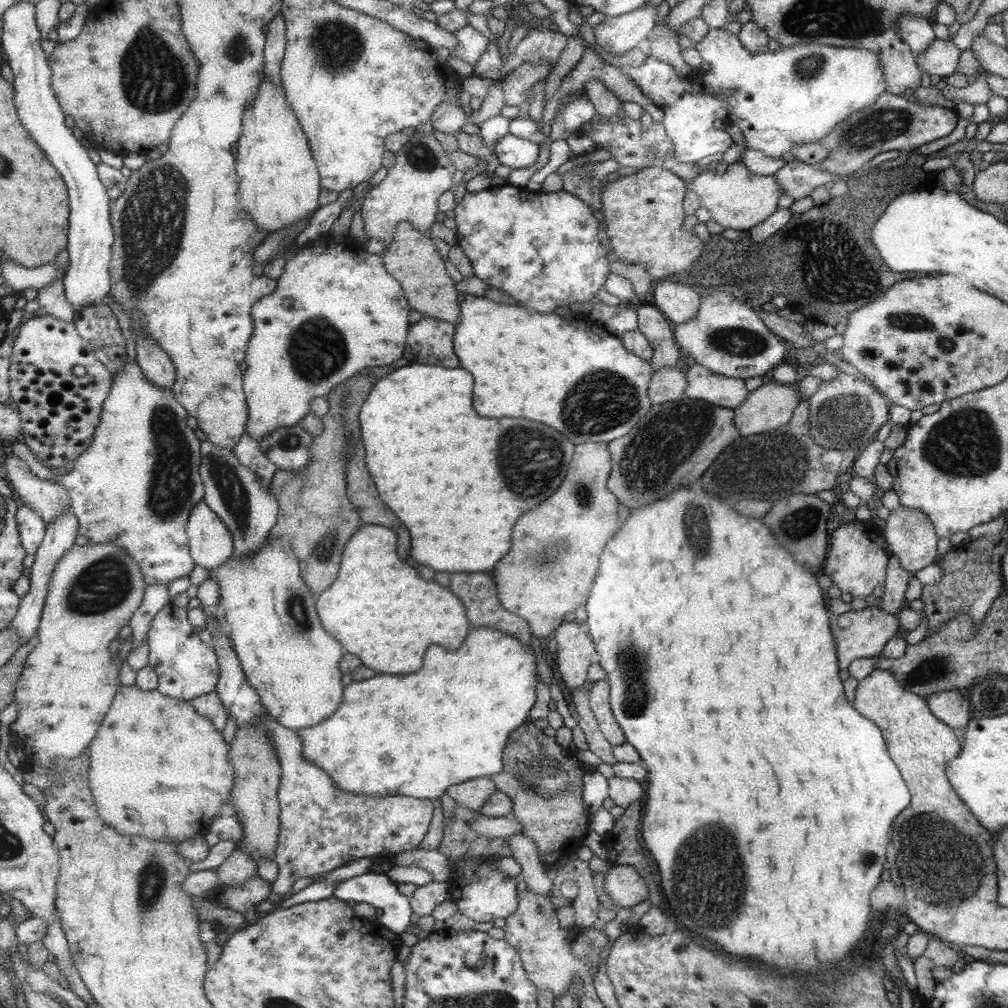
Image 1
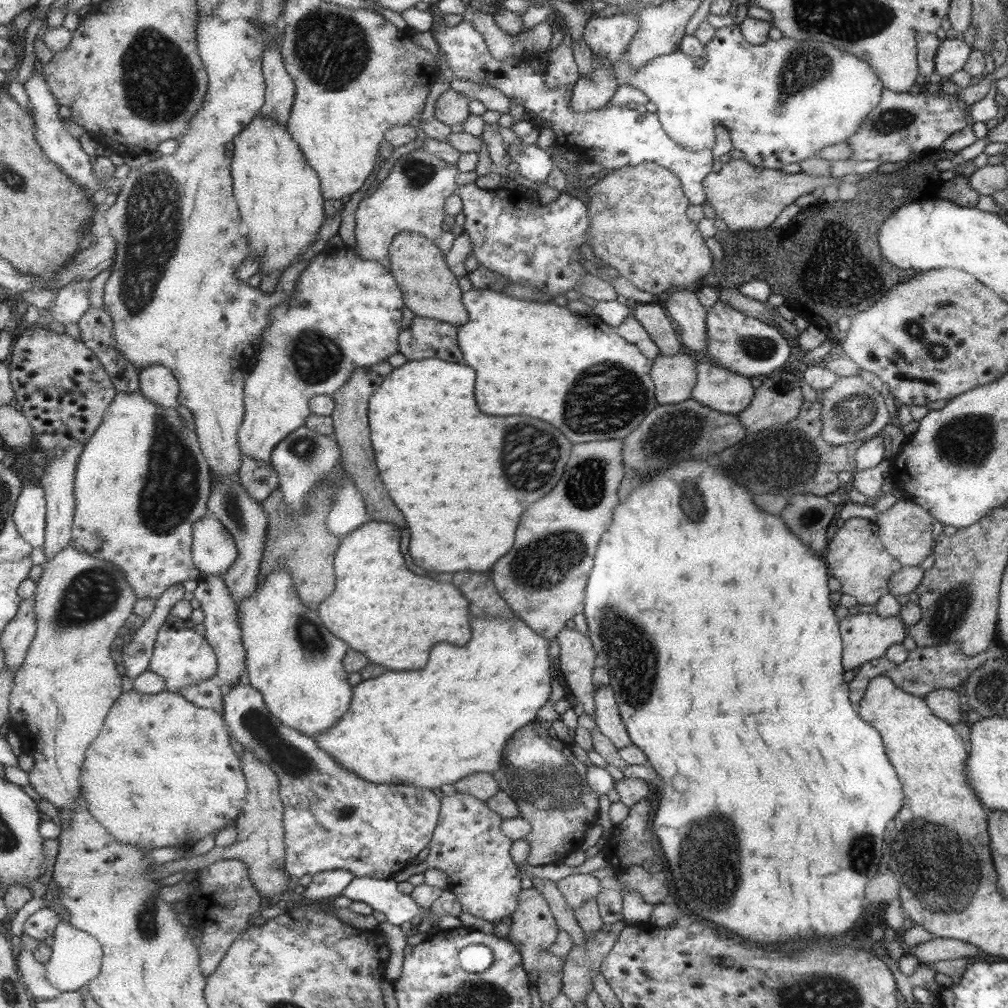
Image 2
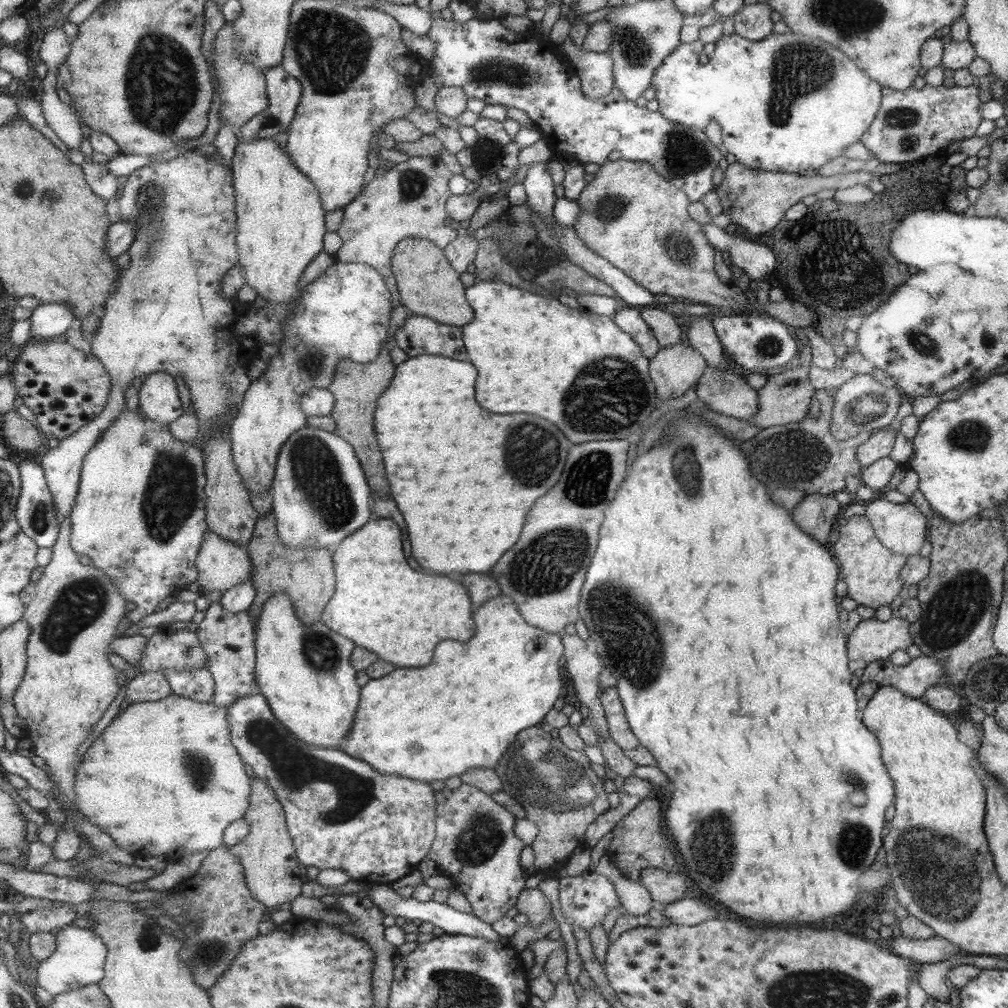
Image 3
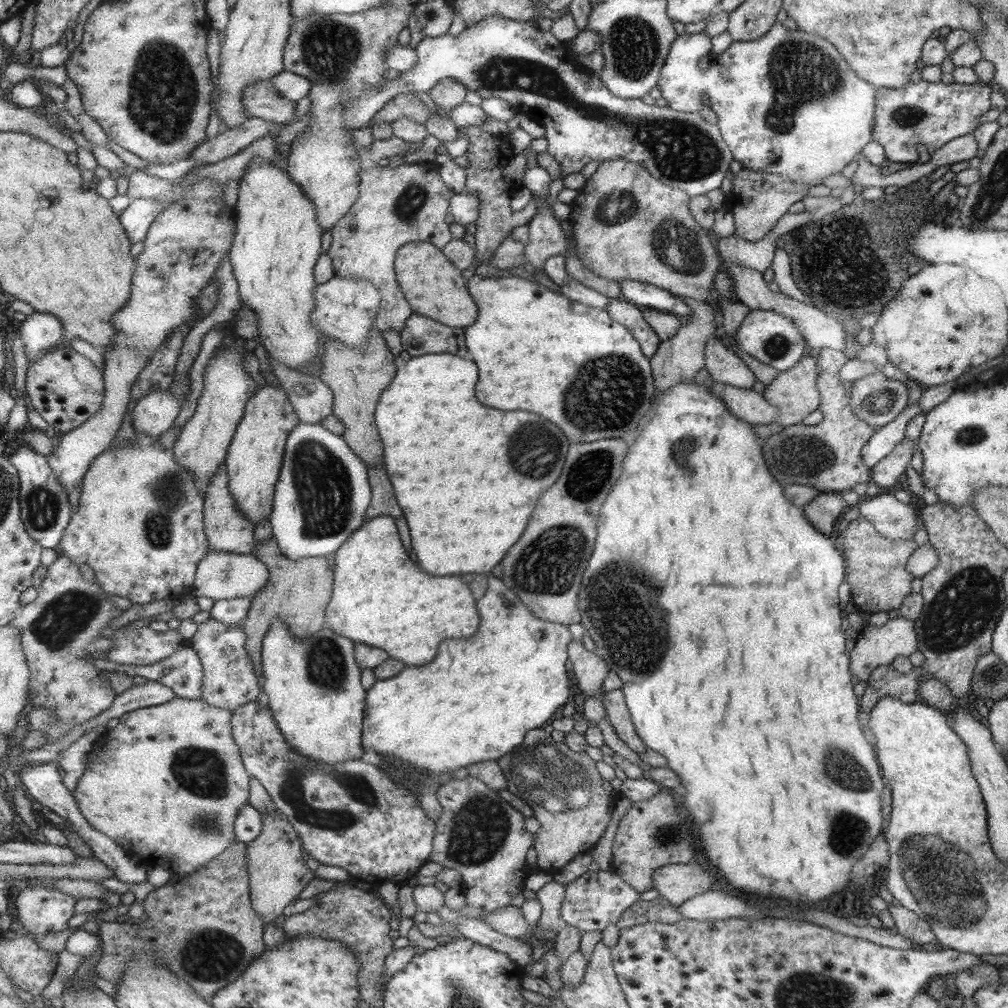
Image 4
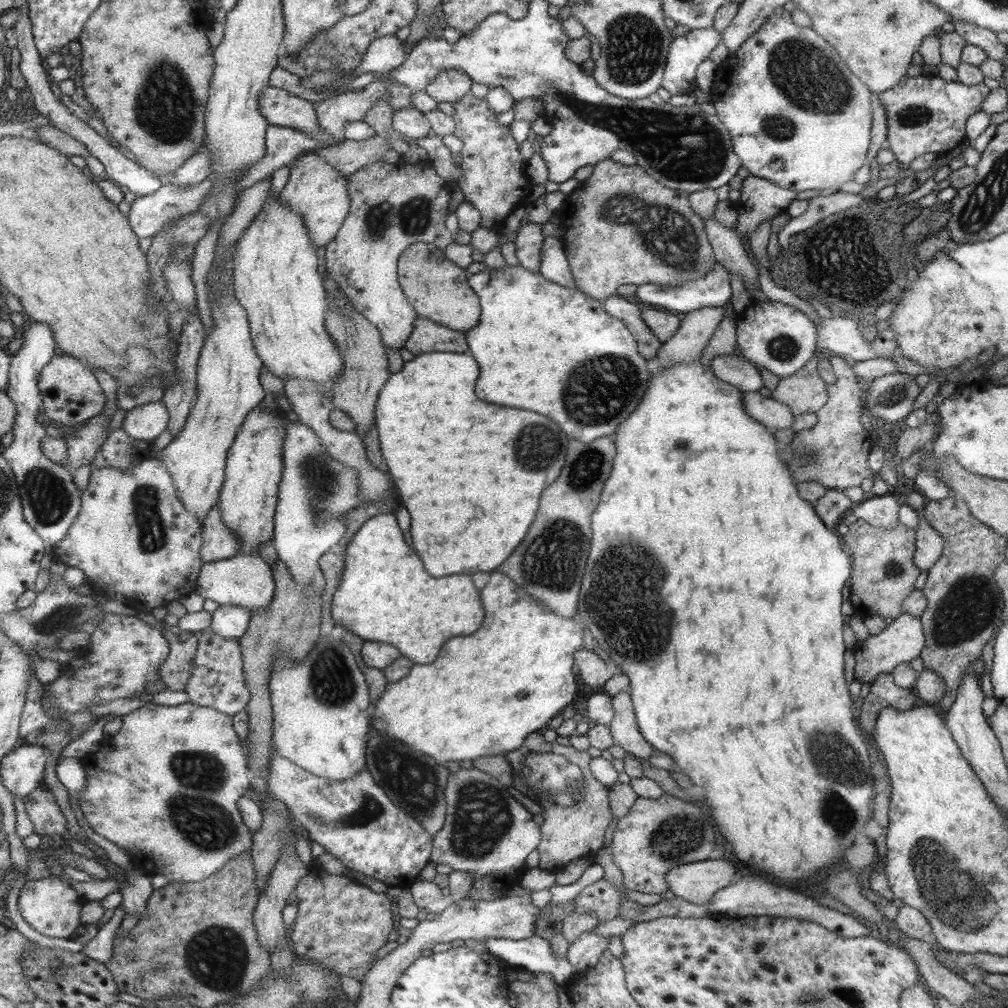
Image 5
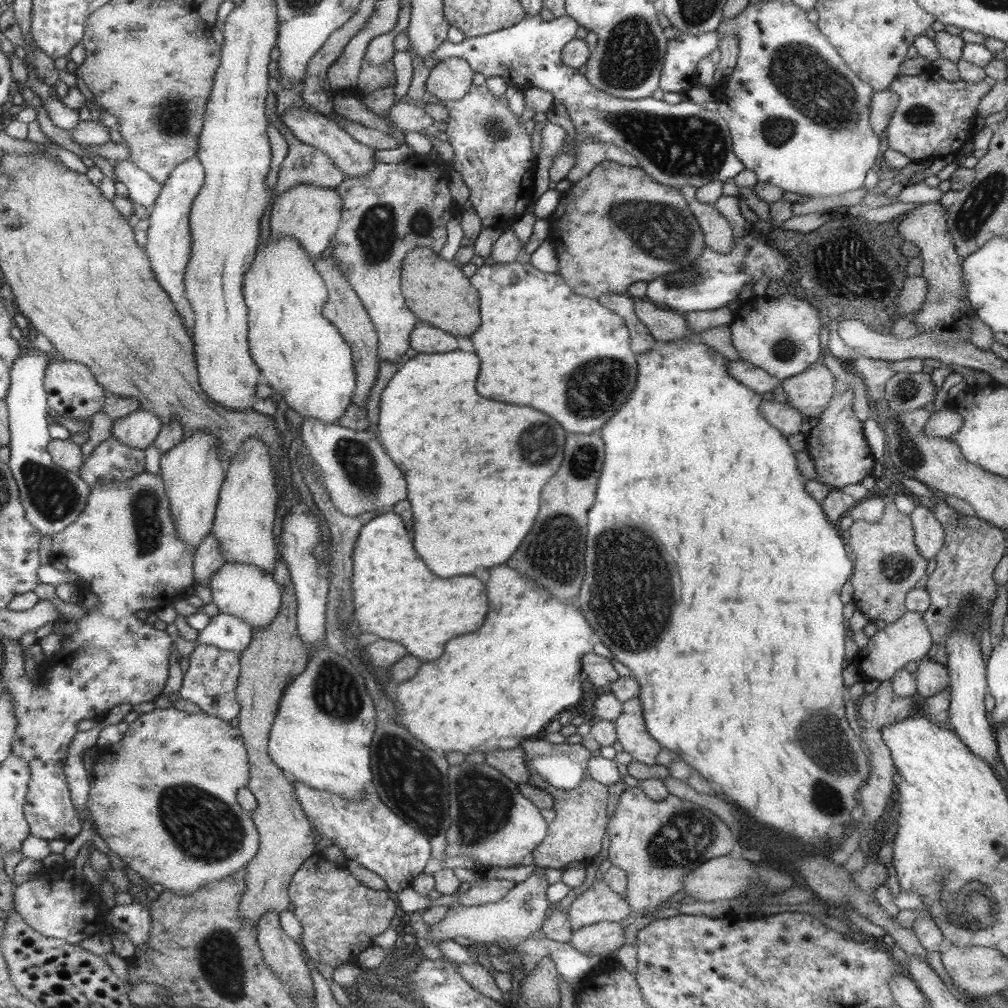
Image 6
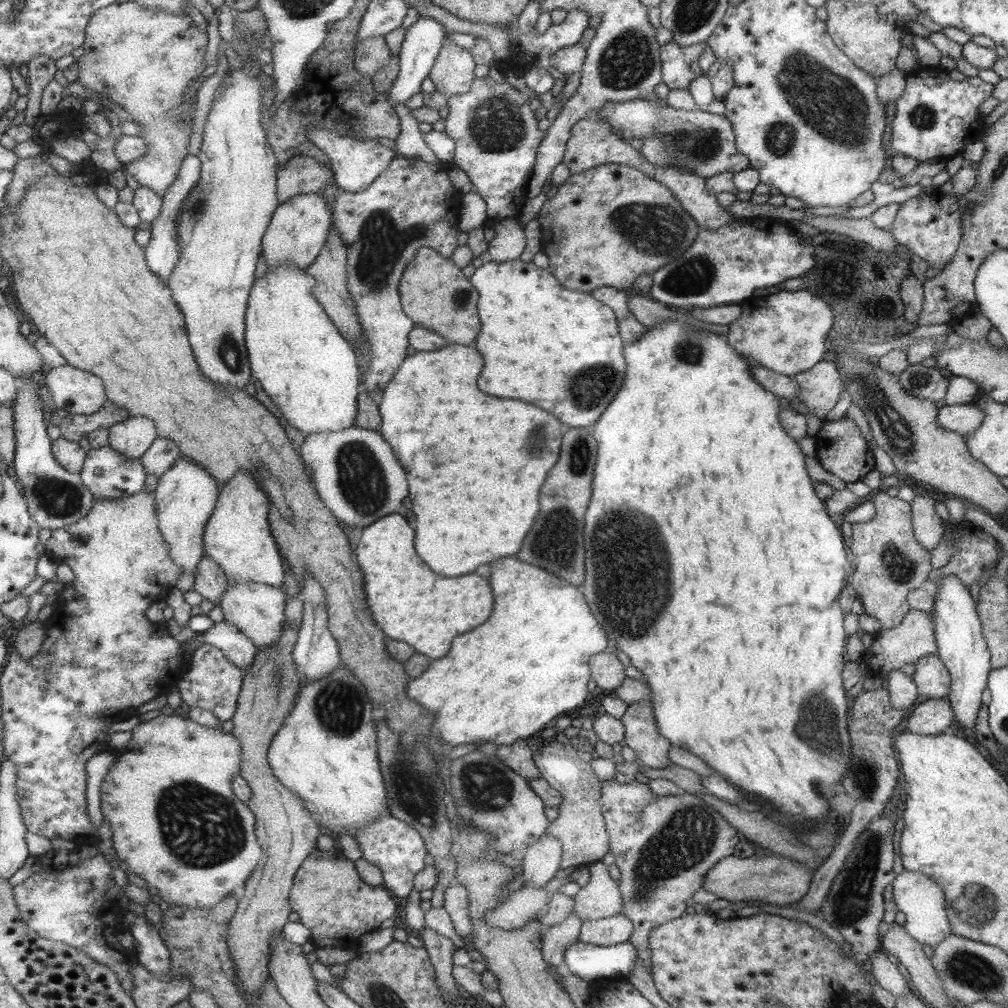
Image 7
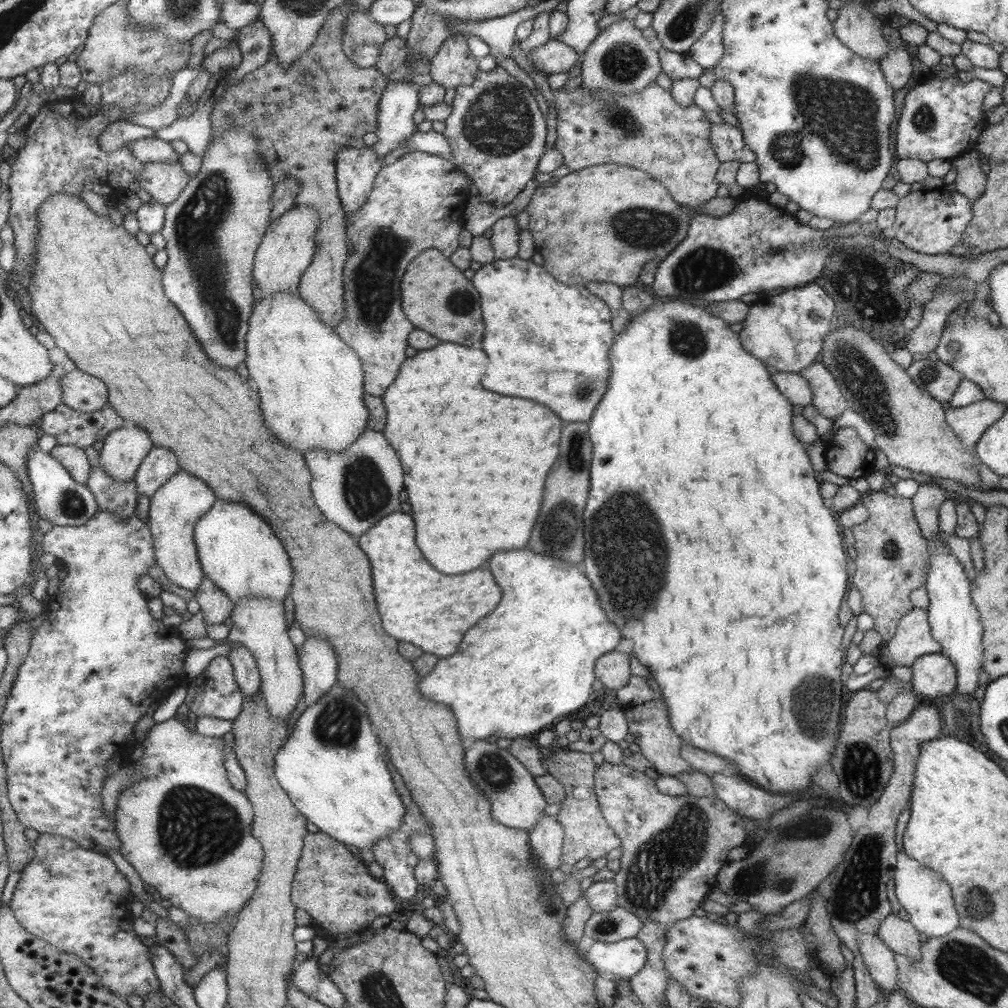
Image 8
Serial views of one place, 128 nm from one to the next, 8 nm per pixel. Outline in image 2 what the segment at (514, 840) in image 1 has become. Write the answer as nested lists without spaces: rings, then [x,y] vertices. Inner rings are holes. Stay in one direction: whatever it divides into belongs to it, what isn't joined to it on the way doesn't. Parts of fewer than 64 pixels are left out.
[[[533,877],[531,878],[531,887],[540,891],[540,894],[548,902],[552,914],[557,919],[557,928],[569,934],[572,944],[583,946],[585,944],[585,939],[583,939],[585,934],[575,922],[573,909],[564,901],[562,894],[557,890],[556,884],[549,880]]]

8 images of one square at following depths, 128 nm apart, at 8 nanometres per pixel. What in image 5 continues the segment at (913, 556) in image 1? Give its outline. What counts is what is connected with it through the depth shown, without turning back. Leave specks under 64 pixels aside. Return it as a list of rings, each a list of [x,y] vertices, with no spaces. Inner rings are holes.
[[[891,493],[867,495],[853,507],[851,513],[868,525],[889,529],[899,522],[897,518],[899,505],[900,497]]]

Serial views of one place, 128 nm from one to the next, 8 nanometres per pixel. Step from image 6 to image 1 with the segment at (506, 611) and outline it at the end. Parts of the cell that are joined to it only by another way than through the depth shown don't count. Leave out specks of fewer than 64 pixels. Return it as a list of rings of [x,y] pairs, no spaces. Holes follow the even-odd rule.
[[[472,627],[472,630],[469,632],[469,638],[465,638],[465,646],[461,646],[461,650],[457,650],[457,652],[443,650],[443,654],[441,654],[441,646],[429,646],[429,650],[425,650],[425,666],[421,666],[421,670],[415,672],[415,674],[407,676],[381,673],[365,681],[352,681],[351,684],[344,688],[343,700],[333,714],[315,726],[296,729],[301,739],[301,754],[303,754],[306,761],[321,767],[321,770],[324,770],[329,775],[337,789],[341,789],[341,791],[355,793],[356,795],[361,793],[362,795],[373,797],[403,795],[434,801],[439,799],[441,794],[447,792],[452,785],[474,778],[489,778],[502,771],[506,766],[503,762],[503,754],[505,753],[509,736],[519,725],[528,722],[531,708],[536,702],[537,682],[535,654],[530,645],[521,645],[521,641],[517,637],[513,637],[511,633],[503,633],[497,629],[489,629],[489,627]]]

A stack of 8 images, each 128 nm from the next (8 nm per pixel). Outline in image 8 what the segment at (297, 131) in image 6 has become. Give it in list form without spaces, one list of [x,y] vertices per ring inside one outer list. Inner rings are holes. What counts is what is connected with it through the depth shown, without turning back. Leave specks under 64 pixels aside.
[[[371,147],[339,150],[336,154],[336,190],[344,214],[357,213],[368,201],[376,174],[385,162]]]

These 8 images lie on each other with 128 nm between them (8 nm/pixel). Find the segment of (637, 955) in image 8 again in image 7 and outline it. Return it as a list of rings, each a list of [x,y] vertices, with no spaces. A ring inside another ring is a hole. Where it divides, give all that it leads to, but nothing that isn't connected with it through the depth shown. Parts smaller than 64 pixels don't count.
[[[578,940],[567,944],[562,970],[579,976],[587,983],[604,978],[627,978],[635,957],[635,947],[629,941],[599,946]]]

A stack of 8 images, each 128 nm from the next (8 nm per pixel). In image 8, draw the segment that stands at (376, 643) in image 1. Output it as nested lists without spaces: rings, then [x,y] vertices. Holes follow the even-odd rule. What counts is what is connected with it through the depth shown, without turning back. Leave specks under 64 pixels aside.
[[[393,512],[387,518],[381,518],[357,542],[361,542],[361,550],[365,550],[365,554],[369,554],[369,562],[373,562],[373,590],[377,590],[377,610],[381,610],[381,622],[385,622],[385,630],[389,630],[393,638],[411,642],[427,654],[441,659],[451,656],[457,650],[463,632],[469,630],[479,618],[492,613],[502,597],[499,586],[487,570],[473,570],[459,576],[441,576],[435,572],[417,550],[413,538],[413,520],[403,512]]]

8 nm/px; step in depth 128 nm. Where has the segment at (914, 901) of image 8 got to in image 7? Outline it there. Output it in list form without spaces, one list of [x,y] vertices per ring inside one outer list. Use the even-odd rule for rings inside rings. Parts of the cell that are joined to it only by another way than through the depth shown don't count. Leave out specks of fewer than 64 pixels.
[[[904,870],[895,875],[891,885],[895,906],[905,916],[905,924],[899,927],[903,927],[909,937],[919,944],[932,947],[950,935],[949,921],[945,915],[945,895],[935,881],[921,872]]]

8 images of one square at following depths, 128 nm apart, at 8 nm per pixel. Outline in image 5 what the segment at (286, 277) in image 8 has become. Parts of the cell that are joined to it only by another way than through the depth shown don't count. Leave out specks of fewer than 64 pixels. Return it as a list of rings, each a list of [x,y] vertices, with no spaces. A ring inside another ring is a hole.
[[[310,151],[299,154],[295,162],[291,162],[291,166],[288,167],[287,183],[279,193],[280,202],[288,207],[289,211],[297,212],[304,219],[312,242],[316,244],[317,249],[321,248],[336,236],[349,213],[351,206],[351,198],[348,194],[349,178],[335,167],[329,166],[315,152]]]

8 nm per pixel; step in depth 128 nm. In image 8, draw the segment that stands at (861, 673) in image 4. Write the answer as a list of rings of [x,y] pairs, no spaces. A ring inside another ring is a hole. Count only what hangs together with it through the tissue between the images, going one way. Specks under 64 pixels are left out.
[[[913,608],[900,619],[893,638],[883,642],[874,656],[889,672],[894,666],[909,668],[916,658],[939,650],[941,645],[932,637],[927,611]]]

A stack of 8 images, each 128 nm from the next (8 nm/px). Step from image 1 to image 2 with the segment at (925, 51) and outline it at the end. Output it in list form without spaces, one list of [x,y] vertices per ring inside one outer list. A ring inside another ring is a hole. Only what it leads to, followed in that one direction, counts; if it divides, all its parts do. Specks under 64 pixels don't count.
[[[961,38],[944,39],[939,42],[935,58],[933,58],[935,74],[947,79],[954,72],[962,70],[971,50],[972,47],[969,47]]]

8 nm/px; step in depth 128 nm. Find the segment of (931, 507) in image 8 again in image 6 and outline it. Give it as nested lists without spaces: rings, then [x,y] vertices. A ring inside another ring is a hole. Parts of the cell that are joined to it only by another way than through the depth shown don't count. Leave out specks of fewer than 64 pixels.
[[[916,504],[908,516],[915,531],[917,551],[925,561],[930,561],[943,546],[943,529],[933,516],[933,511],[925,505]]]

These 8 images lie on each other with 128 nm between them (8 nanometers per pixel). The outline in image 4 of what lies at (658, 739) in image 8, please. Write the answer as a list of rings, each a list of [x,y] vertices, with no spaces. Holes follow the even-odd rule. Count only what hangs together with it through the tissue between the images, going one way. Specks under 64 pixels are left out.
[[[613,690],[601,696],[601,705],[605,709],[606,717],[612,724],[613,730],[624,741],[633,752],[640,754],[646,749],[644,742],[641,742],[640,735],[636,733],[632,725],[632,717],[629,714],[627,704],[624,702],[623,692]]]

